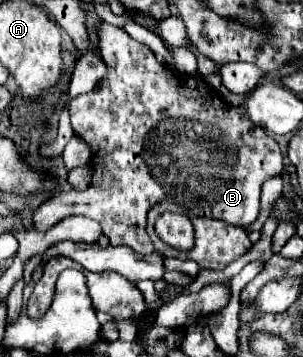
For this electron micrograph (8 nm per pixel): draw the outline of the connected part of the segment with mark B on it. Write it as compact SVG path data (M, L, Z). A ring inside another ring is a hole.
M99 23L97 31L99 49L109 67L109 75L101 79L95 91L67 103L75 135L91 147L93 179L85 191L63 191L43 203L33 215L35 229L47 231L67 215L85 215L101 223L103 235L109 237L111 245L129 245L137 253L149 253L149 247L137 247L137 239L147 239L147 213L159 201L171 201L195 215L207 215L231 225L247 227L253 223L260 211L262 184L283 169L277 141L267 135L265 129L255 127L239 107L223 101L203 79L163 67L153 51L129 37L125 29Z

